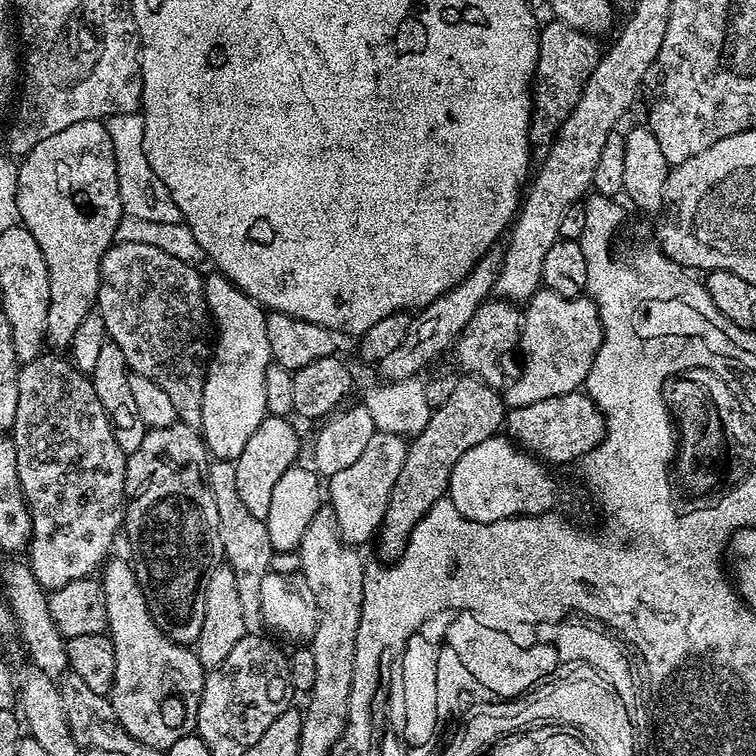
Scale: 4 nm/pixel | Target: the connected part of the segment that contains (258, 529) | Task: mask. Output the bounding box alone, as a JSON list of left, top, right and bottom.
[208,460,273,634]

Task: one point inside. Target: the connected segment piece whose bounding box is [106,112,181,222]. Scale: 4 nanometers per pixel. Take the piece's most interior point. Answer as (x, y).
(142, 194)

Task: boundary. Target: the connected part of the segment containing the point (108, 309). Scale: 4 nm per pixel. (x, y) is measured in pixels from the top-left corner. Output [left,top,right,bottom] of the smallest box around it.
[94,242,210,425]

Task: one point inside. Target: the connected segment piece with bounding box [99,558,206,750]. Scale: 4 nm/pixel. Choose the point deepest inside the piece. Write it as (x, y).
(157, 687)

